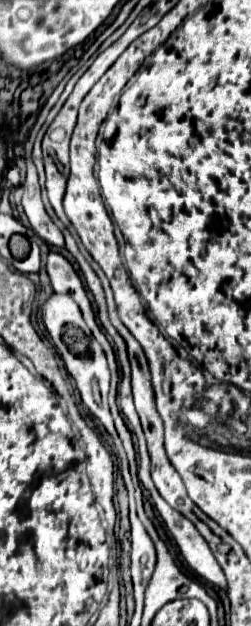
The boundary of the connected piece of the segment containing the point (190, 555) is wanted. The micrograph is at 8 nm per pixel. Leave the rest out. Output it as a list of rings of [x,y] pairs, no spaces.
[[[120,396],[120,398],[122,398],[122,402],[120,402],[120,410],[122,410],[124,418],[128,420],[132,432],[134,432],[136,438],[138,438],[138,454],[140,454],[138,478],[140,478],[140,482],[142,482],[142,484],[148,488],[148,492],[152,494],[152,500],[154,500],[154,504],[156,504],[156,510],[160,512],[160,516],[162,516],[162,520],[164,520],[166,528],[168,528],[170,534],[174,536],[174,540],[176,540],[176,544],[178,544],[178,548],[180,548],[180,554],[184,556],[184,560],[188,562],[188,566],[190,566],[194,572],[198,572],[204,580],[208,580],[210,584],[214,584],[214,586],[226,590],[226,578],[224,578],[224,572],[222,572],[222,568],[218,566],[218,562],[216,562],[216,558],[214,558],[214,554],[212,554],[208,542],[200,536],[200,532],[196,530],[196,526],[194,526],[186,516],[182,516],[178,510],[174,510],[170,504],[166,504],[164,498],[158,494],[158,490],[156,490],[156,486],[154,486],[154,482],[152,482],[152,478],[150,478],[150,456],[148,456],[148,450],[146,450],[146,440],[144,440],[144,434],[142,434],[140,422],[138,422],[138,416],[136,416],[132,404],[130,404],[130,398],[126,398],[126,396]]]

